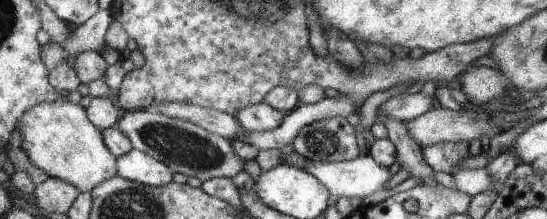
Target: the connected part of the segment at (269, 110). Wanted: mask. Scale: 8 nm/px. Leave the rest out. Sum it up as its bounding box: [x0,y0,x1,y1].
[236,102,286,132]

